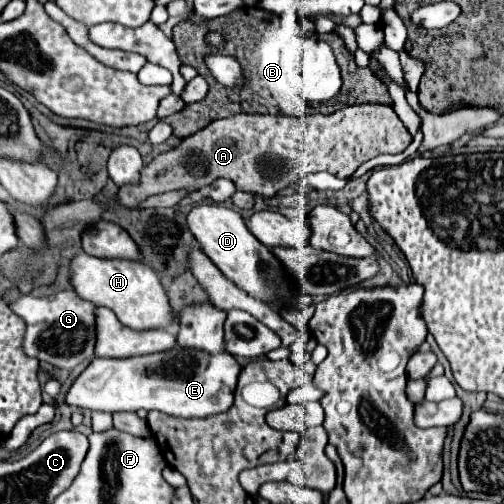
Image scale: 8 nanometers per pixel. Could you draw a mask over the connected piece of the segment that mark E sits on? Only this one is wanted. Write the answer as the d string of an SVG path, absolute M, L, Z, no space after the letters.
M175 345L163 353L107 359L95 357L89 367L73 381L65 395L65 403L89 411L161 411L173 417L199 419L215 413L223 413L233 403L235 381L241 373L241 365L229 353L203 353L201 349L183 349Z

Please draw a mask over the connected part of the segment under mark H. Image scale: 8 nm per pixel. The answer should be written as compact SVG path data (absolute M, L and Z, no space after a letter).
M83 251L71 259L69 283L75 293L93 305L111 309L117 319L131 329L163 329L171 323L171 307L165 289L159 283L155 271L141 261L129 259L97 259Z

